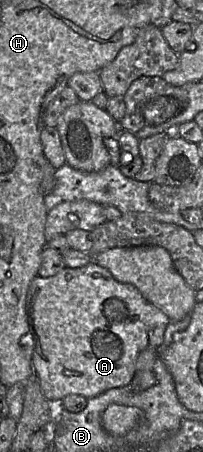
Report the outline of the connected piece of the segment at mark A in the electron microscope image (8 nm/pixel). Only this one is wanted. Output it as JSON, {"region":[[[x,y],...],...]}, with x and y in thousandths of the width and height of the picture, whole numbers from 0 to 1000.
{"region":[[[448,577],[399,593],[320,591],[256,613],[182,608],[148,626],[128,686],[172,748],[158,788],[167,830],[232,885],[310,885],[335,874],[399,874],[424,883],[532,863],[645,850],[680,785],[729,768],[783,772],[842,712],[828,699],[729,668],[645,628],[591,626],[517,593]]]}

